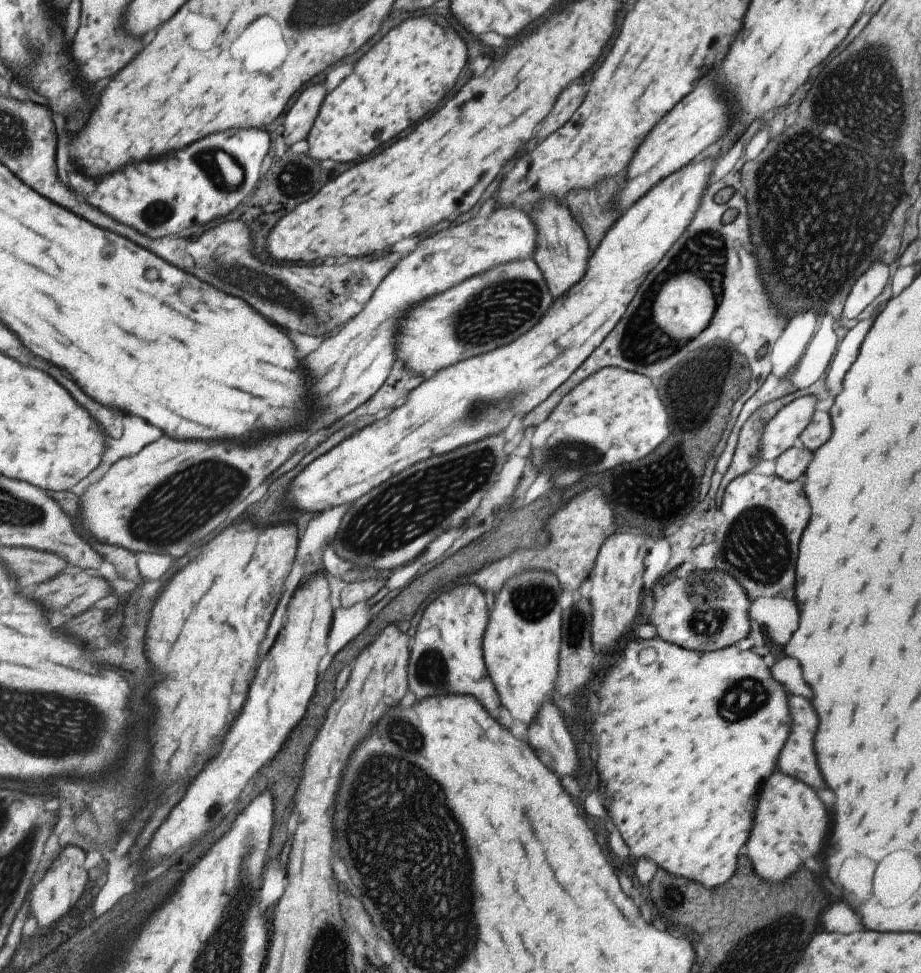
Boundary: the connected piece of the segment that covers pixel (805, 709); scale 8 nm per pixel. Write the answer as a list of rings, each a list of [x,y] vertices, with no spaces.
[[[790,696],[790,714],[792,714],[792,728],[790,740],[786,740],[786,748],[782,748],[782,756],[778,758],[778,768],[784,774],[796,776],[806,780],[810,786],[824,786],[812,738],[818,728],[818,716],[810,702],[800,696]]]

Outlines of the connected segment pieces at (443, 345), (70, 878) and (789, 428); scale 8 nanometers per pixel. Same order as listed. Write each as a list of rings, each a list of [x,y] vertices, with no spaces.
[[[532,257],[497,264],[432,296],[432,300],[422,302],[422,306],[410,308],[395,338],[396,362],[411,373],[430,376],[437,370],[516,340],[538,324],[550,304],[552,296]]]
[[[65,846],[49,865],[47,875],[34,886],[34,890],[31,890],[30,908],[40,928],[48,928],[76,904],[88,880],[88,876],[78,876],[82,874],[82,866],[84,866],[84,850],[78,846]]]
[[[810,396],[796,398],[783,406],[764,427],[759,444],[759,460],[771,465],[786,449],[798,445],[803,428],[810,422],[818,399]]]

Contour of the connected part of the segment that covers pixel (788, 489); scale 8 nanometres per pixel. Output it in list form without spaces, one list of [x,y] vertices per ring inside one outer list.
[[[765,469],[748,471],[728,483],[722,502],[717,505],[716,510],[719,511],[723,523],[719,528],[716,526],[714,539],[710,543],[711,547],[716,547],[718,560],[715,568],[728,572],[734,580],[738,580],[751,601],[774,596],[784,596],[790,600],[794,596],[794,566],[798,544],[810,520],[810,502],[806,498],[802,482],[785,481]]]

